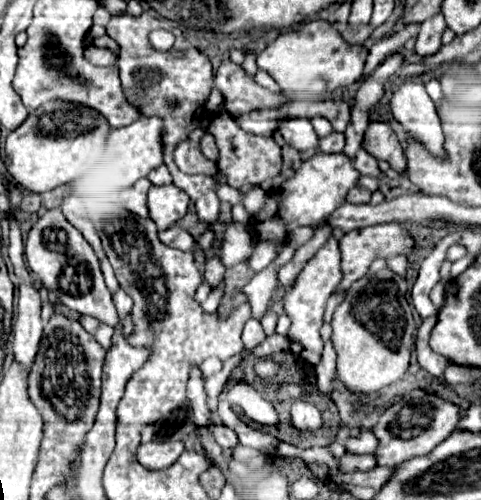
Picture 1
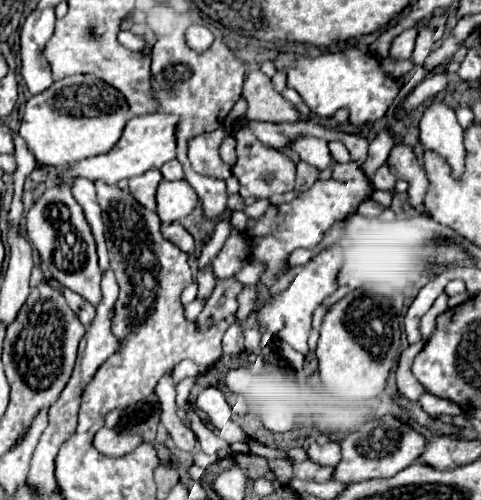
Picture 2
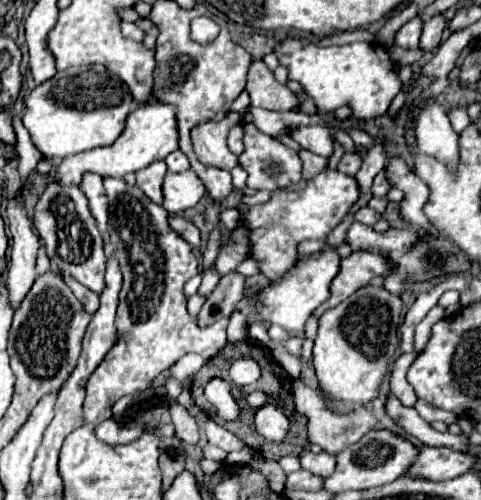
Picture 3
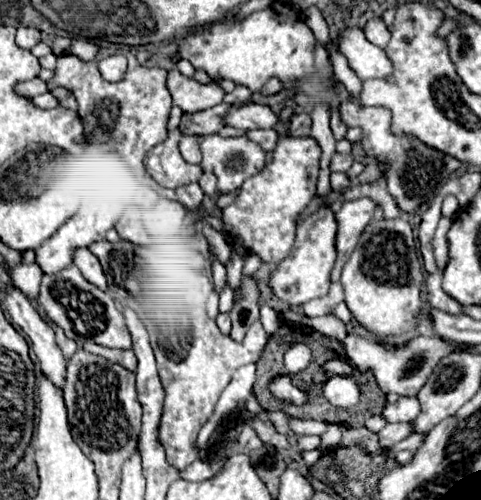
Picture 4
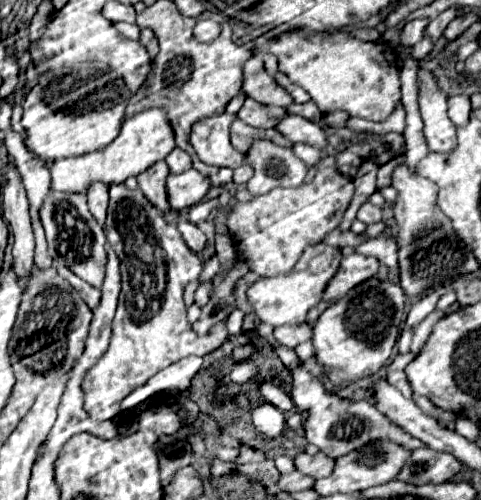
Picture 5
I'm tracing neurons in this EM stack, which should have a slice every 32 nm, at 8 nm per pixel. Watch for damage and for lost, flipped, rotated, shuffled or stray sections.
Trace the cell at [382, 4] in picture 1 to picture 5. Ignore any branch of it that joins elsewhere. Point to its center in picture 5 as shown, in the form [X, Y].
[436, 29]

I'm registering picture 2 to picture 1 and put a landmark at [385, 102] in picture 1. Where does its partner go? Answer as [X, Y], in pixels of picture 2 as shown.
[415, 124]

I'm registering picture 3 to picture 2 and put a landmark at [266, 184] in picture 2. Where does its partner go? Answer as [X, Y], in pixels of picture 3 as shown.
[270, 175]

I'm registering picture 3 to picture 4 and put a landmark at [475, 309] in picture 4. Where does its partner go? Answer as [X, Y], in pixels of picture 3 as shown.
[426, 405]

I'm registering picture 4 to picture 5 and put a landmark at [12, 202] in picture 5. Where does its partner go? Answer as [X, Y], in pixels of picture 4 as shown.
[14, 306]

